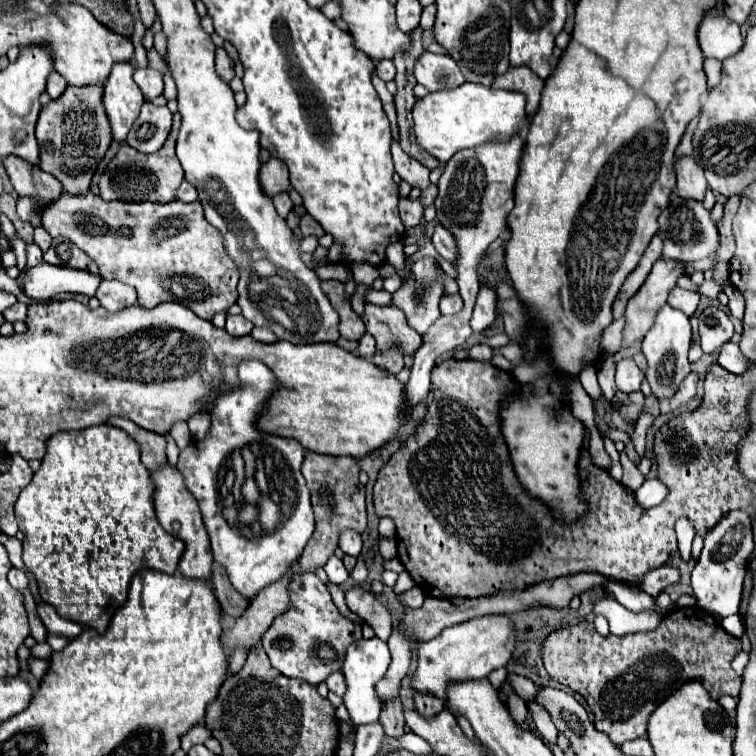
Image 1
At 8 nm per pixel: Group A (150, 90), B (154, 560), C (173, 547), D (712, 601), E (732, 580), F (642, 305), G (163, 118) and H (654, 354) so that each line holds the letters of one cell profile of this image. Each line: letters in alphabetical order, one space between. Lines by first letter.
A
B C
D E
F
G
H

